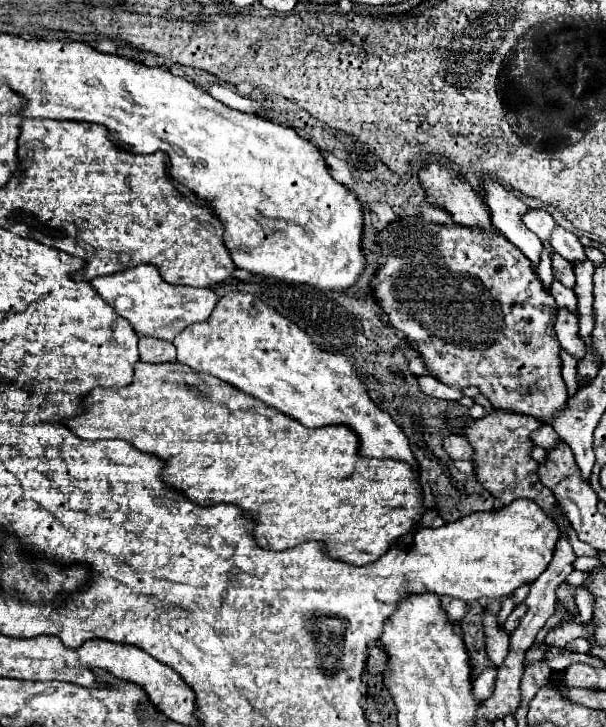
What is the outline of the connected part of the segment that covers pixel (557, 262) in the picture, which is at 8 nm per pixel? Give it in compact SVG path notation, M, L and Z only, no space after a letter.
M557 253L551 257L551 261L553 261L553 275L555 275L555 279L561 281L565 287L573 289L575 287L575 265L565 261Z

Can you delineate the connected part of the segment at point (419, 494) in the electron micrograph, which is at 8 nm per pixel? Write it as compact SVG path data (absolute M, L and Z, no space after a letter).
M137 363L135 365L135 375L133 375L133 383L123 387L123 389L95 389L87 401L85 401L85 413L63 421L77 437L81 439L89 439L89 441L97 441L97 439L125 439L129 441L133 447L137 447L139 451L145 453L153 453L153 455L161 455L161 459L167 461L167 469L163 473L165 481L171 487L177 487L179 491L183 491L191 501L195 501L197 505L217 505L217 503L233 503L237 507L241 507L245 513L251 513L257 517L257 527L255 527L255 537L257 543L261 547L267 549L275 549L275 551L283 551L283 549L291 549L299 543L305 541L323 541L327 545L327 551L333 559L341 559L347 561L351 565L367 565L377 561L381 555L385 555L391 545L401 539L405 533L417 529L423 523L423 517L431 511L425 505L425 495L423 495L423 487L419 483L419 475L417 469L413 469L409 463L405 461L395 461L395 459L373 459L373 457L363 457L359 453L359 437L351 427L345 425L329 425L329 427L317 427L317 429L309 429L303 427L299 421L295 421L293 417L287 417L267 405L263 405L261 401L239 393L237 389L233 389L233 385L217 379L217 377L209 377L205 373L197 373L193 371L189 365L181 365L181 363L161 363L161 365L151 365L151 363Z

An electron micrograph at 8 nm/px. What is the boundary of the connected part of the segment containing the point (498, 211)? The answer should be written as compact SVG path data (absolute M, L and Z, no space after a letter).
M487 179L483 187L485 187L485 203L491 209L491 221L495 229L501 235L505 235L531 261L533 271L537 271L543 243L521 221L521 217L529 211L529 207L497 181Z

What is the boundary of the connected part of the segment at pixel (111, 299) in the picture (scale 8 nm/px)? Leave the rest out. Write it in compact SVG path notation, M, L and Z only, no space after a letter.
M139 265L125 271L119 271L115 275L95 277L91 285L97 289L97 293L117 311L117 315L125 317L137 335L149 335L159 337L165 341L173 341L177 333L181 333L187 325L193 325L197 321L205 321L219 297L213 289L197 289L197 287L183 287L183 285L171 285L167 283L159 269L153 265Z

